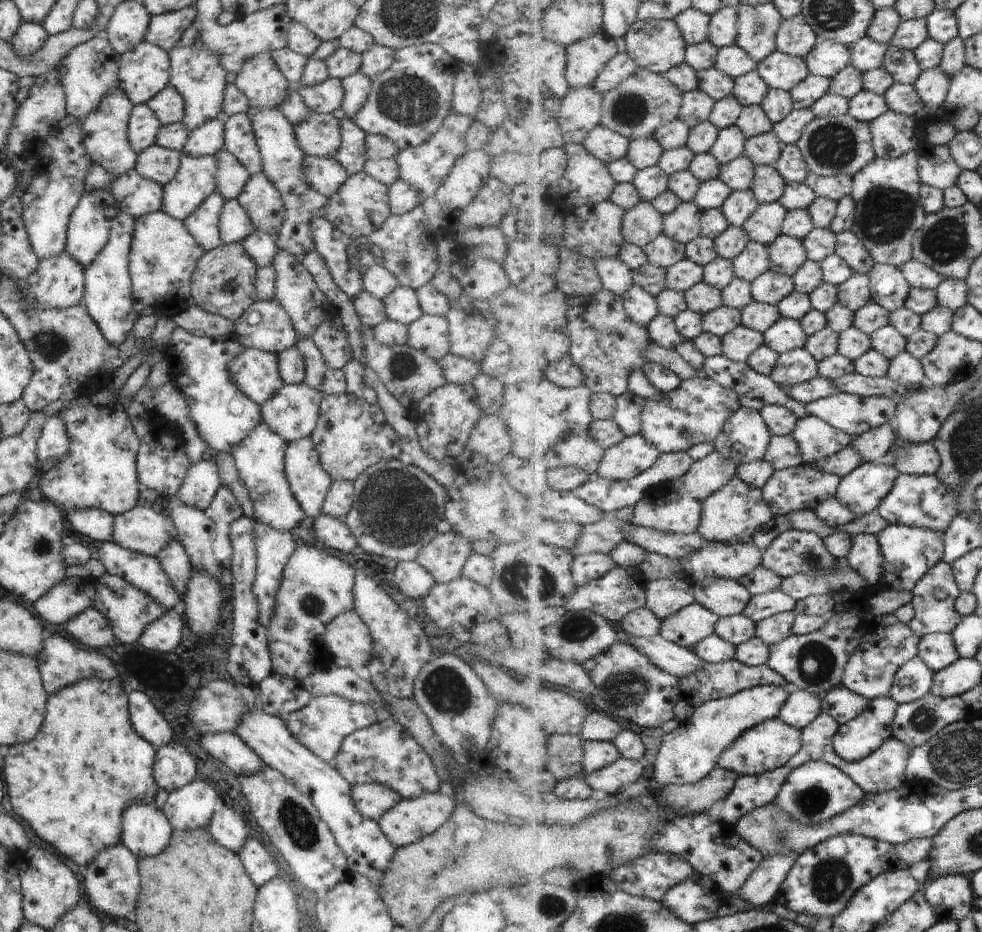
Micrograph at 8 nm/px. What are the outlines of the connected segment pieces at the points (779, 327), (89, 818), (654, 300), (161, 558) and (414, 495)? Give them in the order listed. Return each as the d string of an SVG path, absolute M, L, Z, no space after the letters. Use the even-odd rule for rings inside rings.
M783 317L765 333L766 345L780 355L807 347L808 334L800 320Z
M99 679L82 680L64 688L58 696L48 696L44 724L32 742L8 748L2 768L5 790L16 815L28 822L40 840L74 864L88 867L102 850L122 844L124 808L132 807L130 802L150 805L156 799L159 792L153 778L156 752L132 730L126 694L118 684Z
M634 284L632 290L624 294L624 302L626 302L628 314L636 320L636 324L646 328L649 328L654 318L661 314L658 298L640 284Z
M172 538L170 544L166 548L162 548L156 554L157 560L160 562L164 571L168 574L170 582L174 584L176 592L180 594L180 601L184 592L186 592L186 584L192 578L192 564L190 563L188 554L184 546L176 539Z
M399 459L380 462L366 468L353 484L356 498L342 521L366 554L416 561L418 552L439 536L437 527L445 519L447 488L418 466L403 464Z

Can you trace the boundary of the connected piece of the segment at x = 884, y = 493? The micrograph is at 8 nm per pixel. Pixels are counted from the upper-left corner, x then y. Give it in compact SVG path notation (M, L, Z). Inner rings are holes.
M887 461L862 464L852 475L843 478L837 498L860 517L883 506L900 476L897 467Z

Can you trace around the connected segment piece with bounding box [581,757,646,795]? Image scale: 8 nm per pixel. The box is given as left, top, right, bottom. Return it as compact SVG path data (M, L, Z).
M623 757L602 771L590 772L590 774L583 772L581 775L594 789L614 795L622 786L629 783L633 786L644 777L644 770L646 770L644 766L646 766L644 761Z

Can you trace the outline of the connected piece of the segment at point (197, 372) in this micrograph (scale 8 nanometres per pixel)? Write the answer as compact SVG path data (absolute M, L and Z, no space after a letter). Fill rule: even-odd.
M177 327L172 332L170 343L164 347L163 358L166 360L169 367L169 376L171 382L175 383L181 392L184 392L188 406L190 406L189 418L192 419L192 424L196 428L196 432L200 434L200 438L217 452L234 452L234 448L238 448L240 442L244 438L248 438L248 434L260 424L262 419L261 406L255 404L230 378L228 366L230 362L240 354L244 346L239 344L232 338L205 338L202 336L194 336L186 330Z

